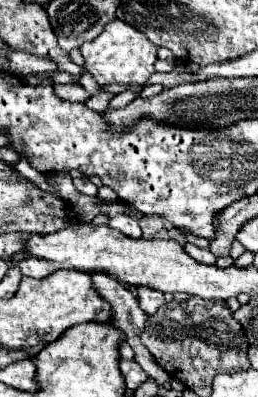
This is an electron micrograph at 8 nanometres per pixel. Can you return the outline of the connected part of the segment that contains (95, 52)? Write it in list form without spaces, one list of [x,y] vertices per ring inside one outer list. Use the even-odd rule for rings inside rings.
[[[114,20],[106,26],[106,32],[102,32],[96,40],[82,44],[80,48],[84,56],[84,70],[90,72],[90,76],[98,82],[98,86],[108,84],[130,84],[130,86],[144,86],[148,78],[154,74],[154,62],[156,46],[136,28],[128,26],[122,20]]]

